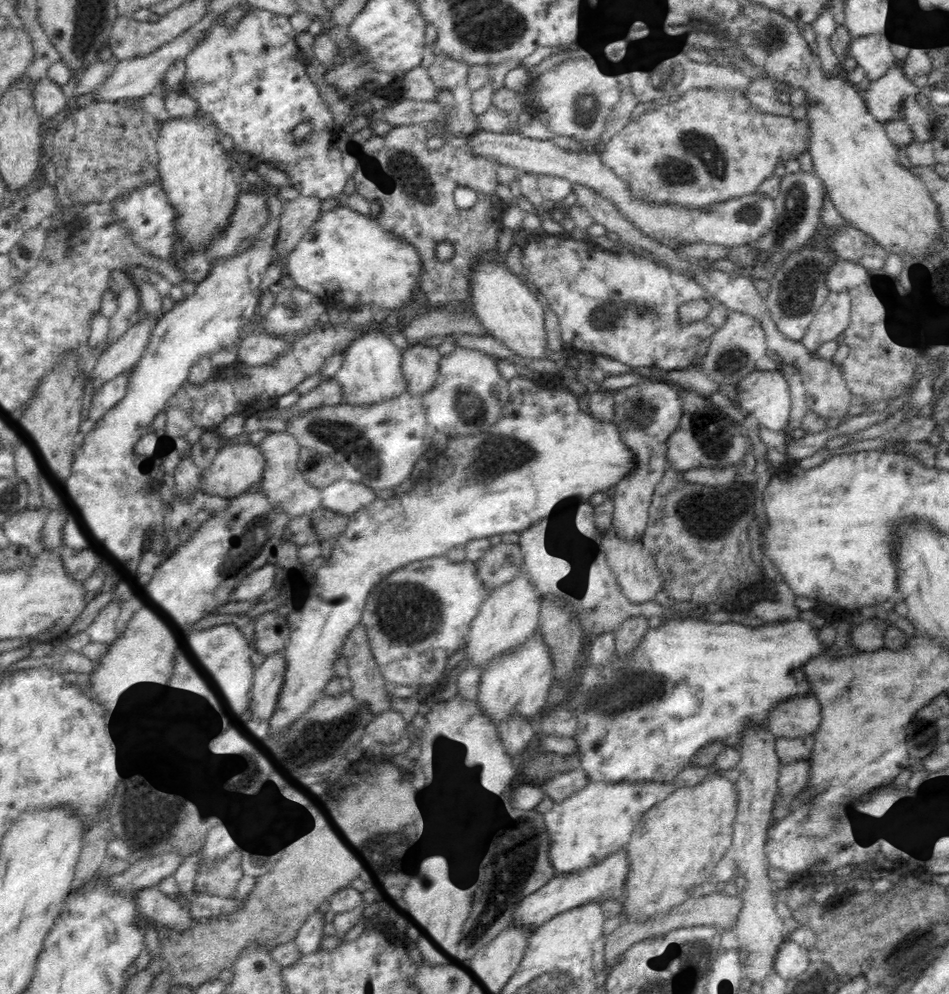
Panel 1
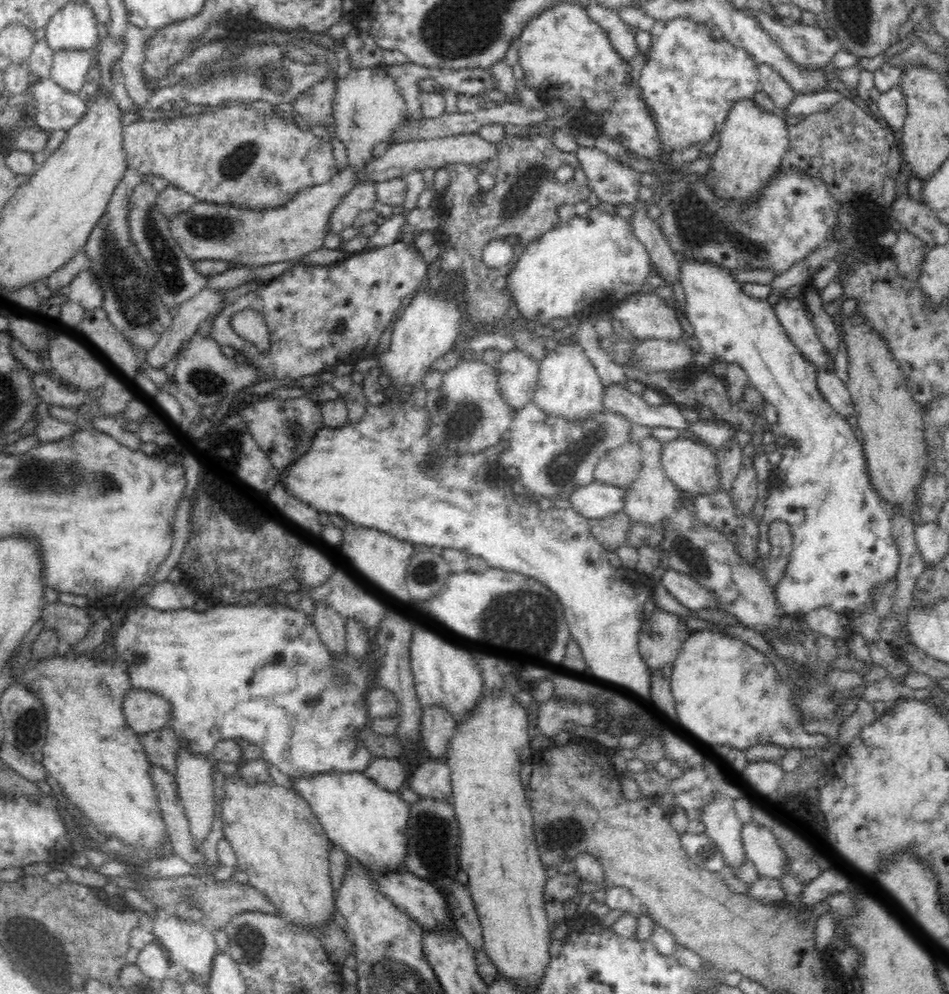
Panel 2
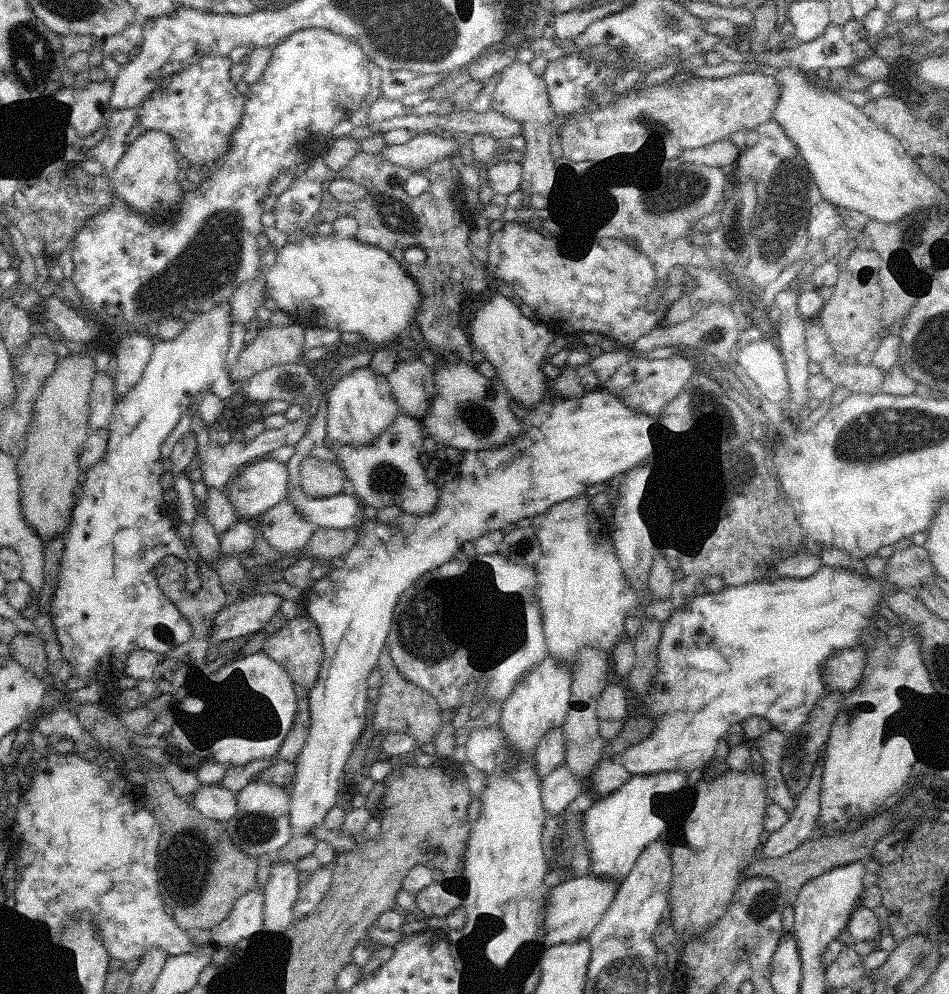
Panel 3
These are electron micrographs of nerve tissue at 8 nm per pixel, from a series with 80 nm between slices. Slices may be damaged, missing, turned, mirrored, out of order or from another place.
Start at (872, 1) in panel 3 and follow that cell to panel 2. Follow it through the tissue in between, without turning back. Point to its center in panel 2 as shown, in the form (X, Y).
(15, 43)

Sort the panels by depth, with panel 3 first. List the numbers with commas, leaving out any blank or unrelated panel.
3, 2, 1

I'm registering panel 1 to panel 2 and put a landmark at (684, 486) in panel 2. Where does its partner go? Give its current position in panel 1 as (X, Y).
(249, 488)

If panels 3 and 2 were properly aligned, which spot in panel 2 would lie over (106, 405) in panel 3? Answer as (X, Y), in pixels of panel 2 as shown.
(824, 358)

